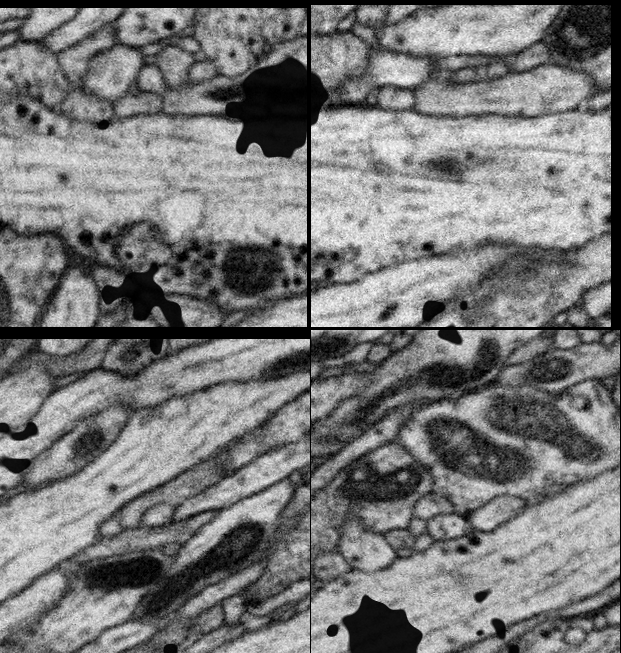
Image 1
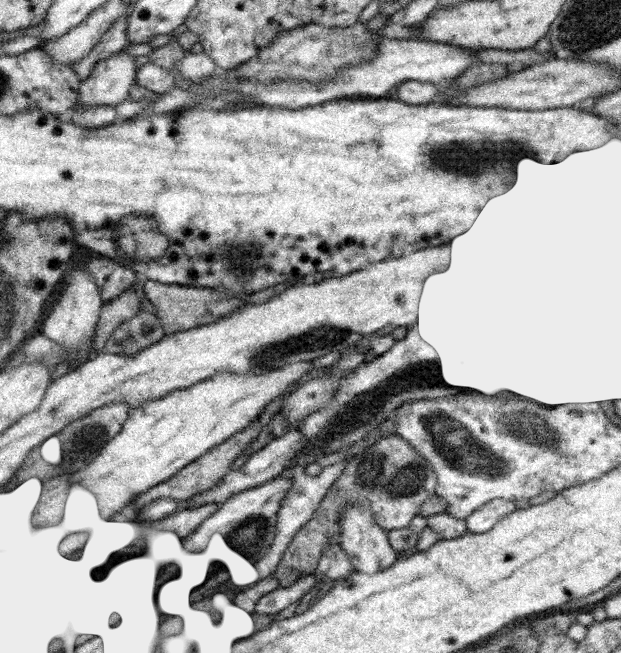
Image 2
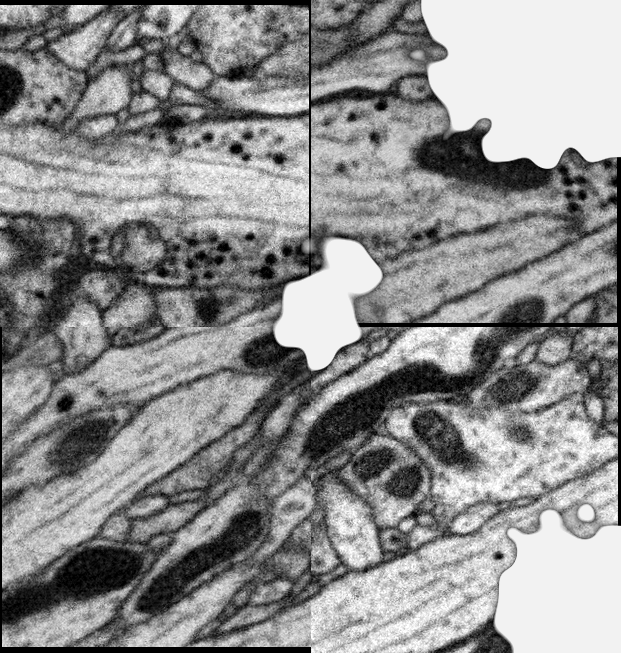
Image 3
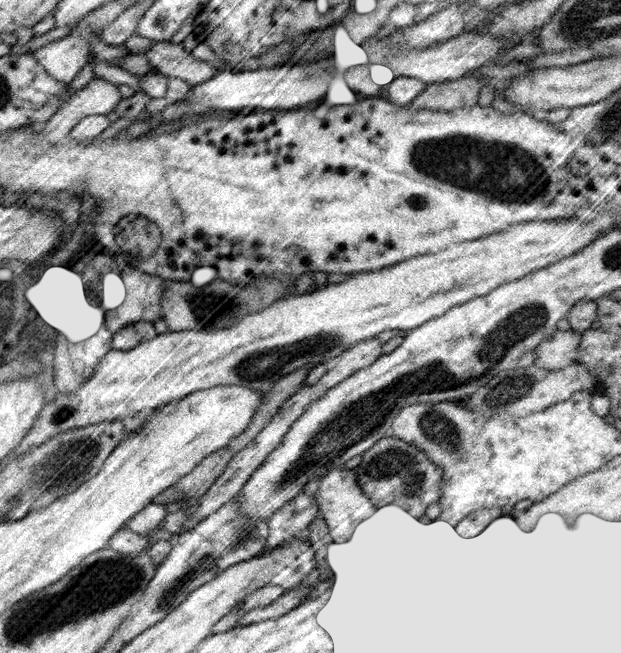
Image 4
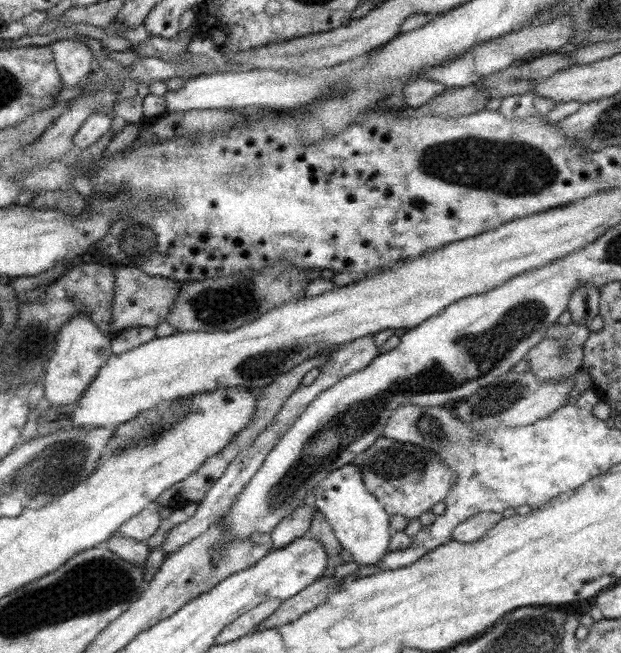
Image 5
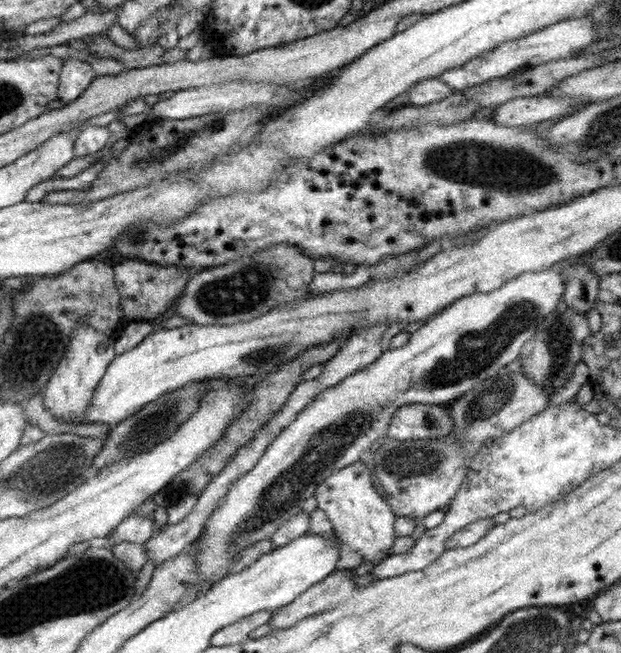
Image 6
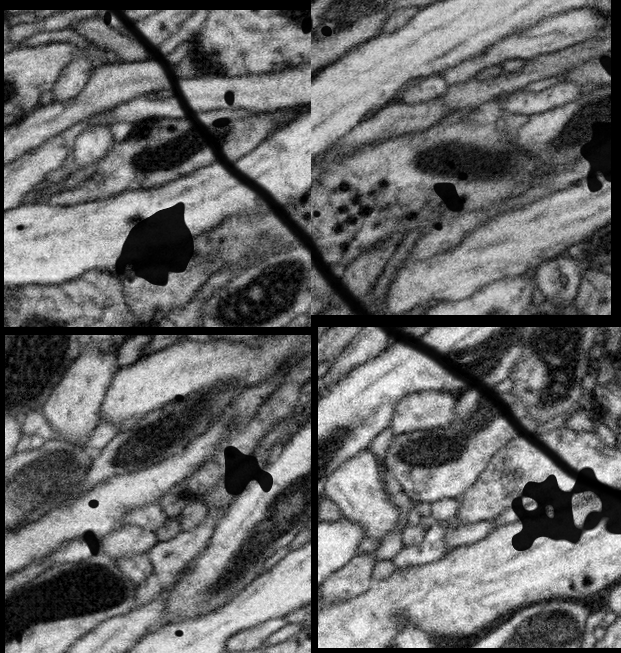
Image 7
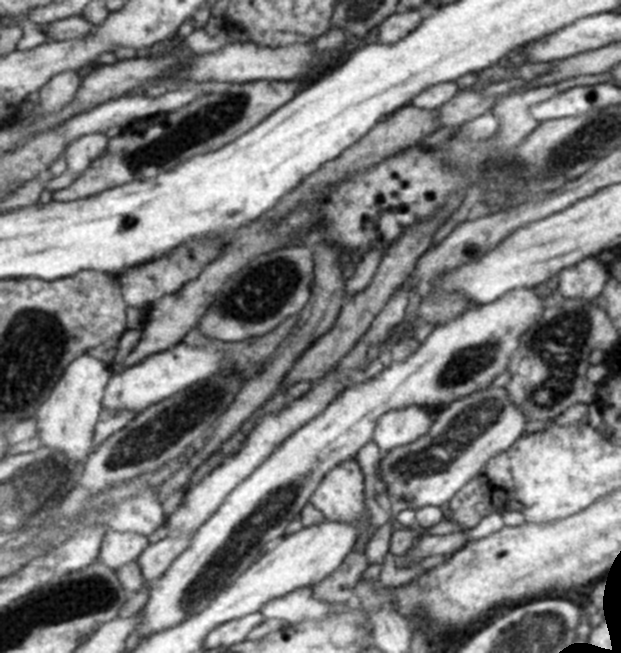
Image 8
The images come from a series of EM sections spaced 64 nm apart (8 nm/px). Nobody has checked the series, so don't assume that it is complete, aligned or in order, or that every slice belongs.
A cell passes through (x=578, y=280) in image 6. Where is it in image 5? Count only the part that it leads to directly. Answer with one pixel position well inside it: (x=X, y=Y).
(x=584, y=304)

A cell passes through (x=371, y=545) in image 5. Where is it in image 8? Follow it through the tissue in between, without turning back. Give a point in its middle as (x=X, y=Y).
(x=339, y=497)

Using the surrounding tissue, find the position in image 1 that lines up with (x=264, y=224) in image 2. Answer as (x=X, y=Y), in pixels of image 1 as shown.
(x=269, y=235)

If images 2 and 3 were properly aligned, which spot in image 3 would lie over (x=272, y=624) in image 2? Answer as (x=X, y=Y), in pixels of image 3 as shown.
(x=267, y=614)

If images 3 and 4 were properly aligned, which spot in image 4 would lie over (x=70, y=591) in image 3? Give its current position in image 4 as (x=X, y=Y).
(x=84, y=600)

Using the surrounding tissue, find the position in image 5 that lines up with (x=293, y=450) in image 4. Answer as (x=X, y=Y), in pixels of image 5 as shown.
(x=293, y=450)

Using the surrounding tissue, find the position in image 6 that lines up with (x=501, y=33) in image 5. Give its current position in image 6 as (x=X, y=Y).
(x=501, y=36)

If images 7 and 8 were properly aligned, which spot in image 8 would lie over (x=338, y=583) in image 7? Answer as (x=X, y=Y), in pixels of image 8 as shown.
(x=322, y=590)

